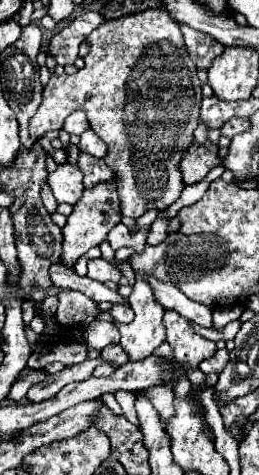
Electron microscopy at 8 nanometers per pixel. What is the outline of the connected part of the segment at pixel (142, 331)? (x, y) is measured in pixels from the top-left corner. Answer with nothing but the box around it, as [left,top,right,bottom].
[98,280,165,362]

